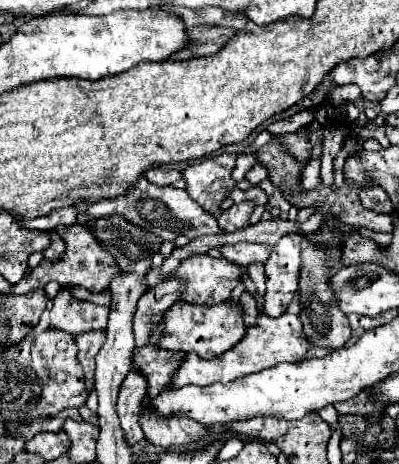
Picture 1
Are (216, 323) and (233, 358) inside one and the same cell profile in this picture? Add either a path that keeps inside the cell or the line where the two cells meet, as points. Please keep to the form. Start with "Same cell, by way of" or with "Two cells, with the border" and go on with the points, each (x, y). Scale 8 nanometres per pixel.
Two cells, with the border (204, 360), (210, 360), (211, 358), (219, 357), (228, 349), (233, 349), (234, 345), (237, 345), (246, 336), (248, 327)

